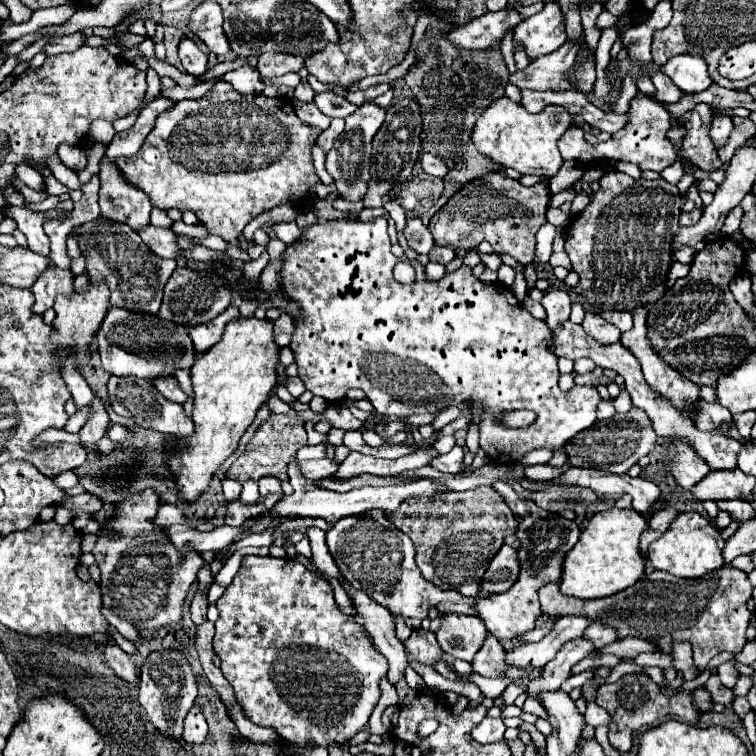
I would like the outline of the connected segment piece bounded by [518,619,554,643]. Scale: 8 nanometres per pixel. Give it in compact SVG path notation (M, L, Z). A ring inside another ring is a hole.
M550 619L540 622L539 625L536 625L536 627L530 632L526 632L518 636L518 638L520 638L524 643L539 642L552 630L553 624L554 621Z

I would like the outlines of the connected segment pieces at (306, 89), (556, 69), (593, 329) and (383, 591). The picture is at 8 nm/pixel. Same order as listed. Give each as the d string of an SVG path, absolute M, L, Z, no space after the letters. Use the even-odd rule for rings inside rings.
M300 83L294 90L294 97L302 102L312 102L314 100L315 91L309 84Z
M568 40L564 46L546 54L542 58L532 60L524 70L516 70L510 74L508 82L516 84L520 90L570 90L570 82L562 82L562 74L570 78L570 68L576 62L576 52L582 48L580 42Z
M586 312L582 328L588 336L592 336L594 340L598 340L602 344L614 344L620 338L620 330L614 324L606 322L600 314L594 314L594 312Z
M372 510L366 516L354 514L340 518L326 532L328 550L338 564L344 580L356 588L366 592L378 604L390 608L390 612L398 612L404 618L426 618L432 606L452 608L448 612L460 614L460 594L456 590L440 590L432 582L424 580L416 562L414 562L414 542L400 532L382 510Z

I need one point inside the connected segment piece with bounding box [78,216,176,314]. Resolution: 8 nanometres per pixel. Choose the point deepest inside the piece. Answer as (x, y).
(114, 253)

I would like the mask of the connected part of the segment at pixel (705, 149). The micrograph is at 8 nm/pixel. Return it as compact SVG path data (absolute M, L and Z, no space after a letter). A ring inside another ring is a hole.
M700 102L696 104L696 108L676 118L678 128L684 130L680 156L686 156L702 170L714 170L722 166L710 140L710 114L712 114L712 108Z

